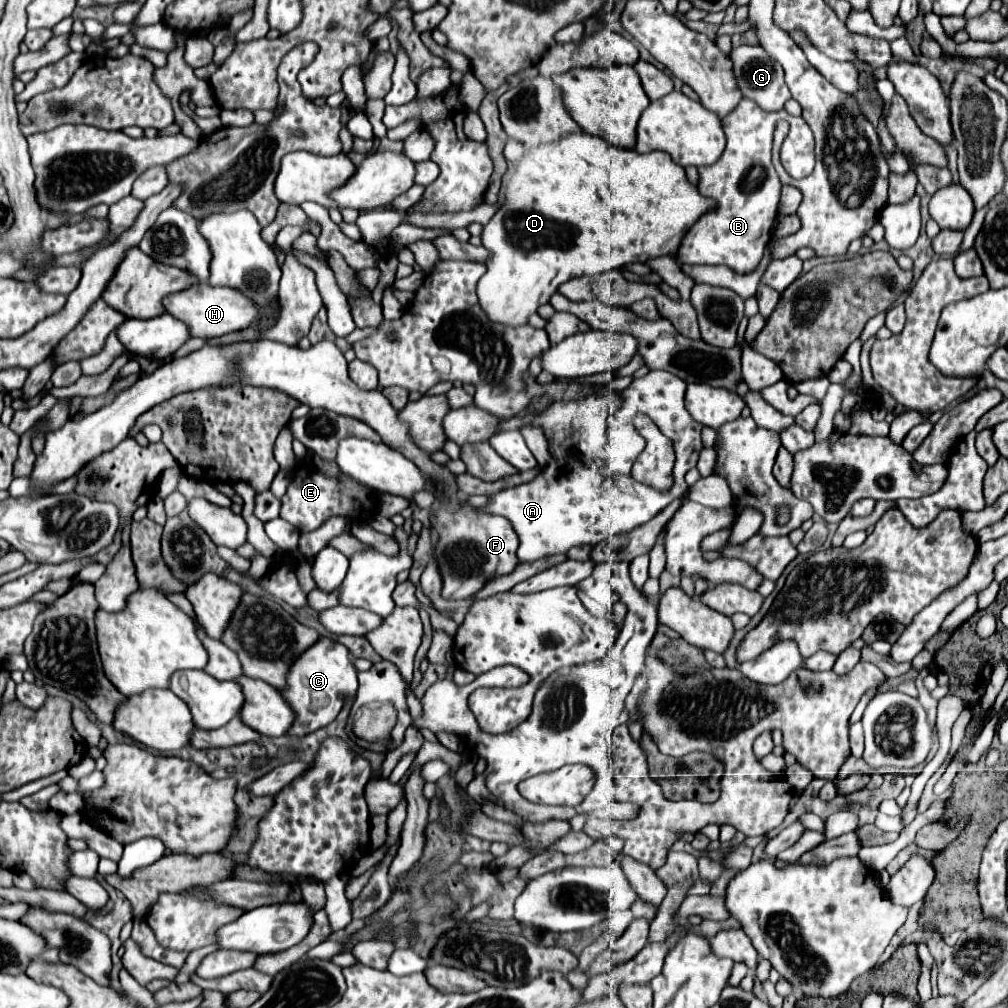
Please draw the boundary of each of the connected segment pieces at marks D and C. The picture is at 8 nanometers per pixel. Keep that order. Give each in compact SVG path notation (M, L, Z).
M570 133L570 135L566 135L566 137L562 137L562 139L554 141L554 143L534 147L534 149L530 149L524 155L522 161L516 163L516 169L514 169L514 173L508 179L506 203L490 219L490 223L484 225L482 245L492 253L492 257L488 261L488 271L484 273L484 277L480 279L478 289L476 289L480 307L484 307L484 313L488 313L490 321L496 321L496 323L502 323L502 325L508 325L508 327L526 325L528 323L528 317L532 313L536 313L536 309L540 305L548 303L548 299L552 297L552 293L558 291L558 285L566 283L568 279L582 277L582 275L590 275L592 277L592 275L600 275L600 273L606 273L606 271L612 271L612 269L622 269L624 265L630 265L630 263L646 263L648 259L656 259L656 257L662 257L662 255L676 255L678 253L678 247L680 247L680 241L684 239L684 233L688 233L688 229L702 215L706 215L706 213L710 213L714 209L716 209L716 203L710 201L708 197L700 195L700 191L696 189L696 185L692 185L686 179L684 167L676 165L668 157L668 153L652 151L652 153L640 155L638 151L632 151L632 149L618 149L618 147L610 145L608 141L604 141L600 137L594 137L594 135L588 135L588 133Z
M320 637L314 647L308 647L308 651L300 653L300 657L292 661L292 669L288 669L288 685L280 689L282 697L288 701L288 705L292 705L292 711L296 713L296 721L286 735L302 737L326 727L340 713L344 699L356 695L356 689L356 669L348 657L348 649L334 639Z

